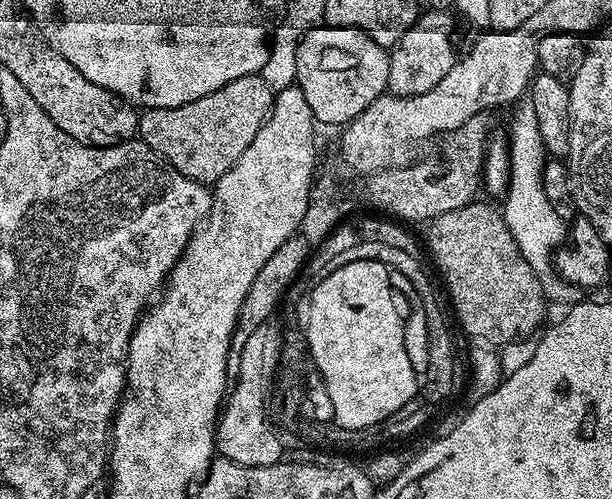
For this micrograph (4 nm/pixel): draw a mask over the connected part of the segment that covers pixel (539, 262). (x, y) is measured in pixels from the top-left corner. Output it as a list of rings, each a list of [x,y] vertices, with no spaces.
[[[528,99],[521,100],[512,110],[512,137],[507,144],[511,175],[507,192],[502,199],[504,222],[506,227],[510,227],[510,235],[514,235],[514,243],[518,243],[522,257],[540,278],[545,298],[549,302],[561,301],[564,307],[568,307],[579,302],[582,293],[577,286],[571,285],[554,272],[554,254],[566,241],[566,221],[552,206],[552,201],[547,198],[544,190],[546,154],[542,131],[538,127],[538,115],[534,113],[532,102]]]

